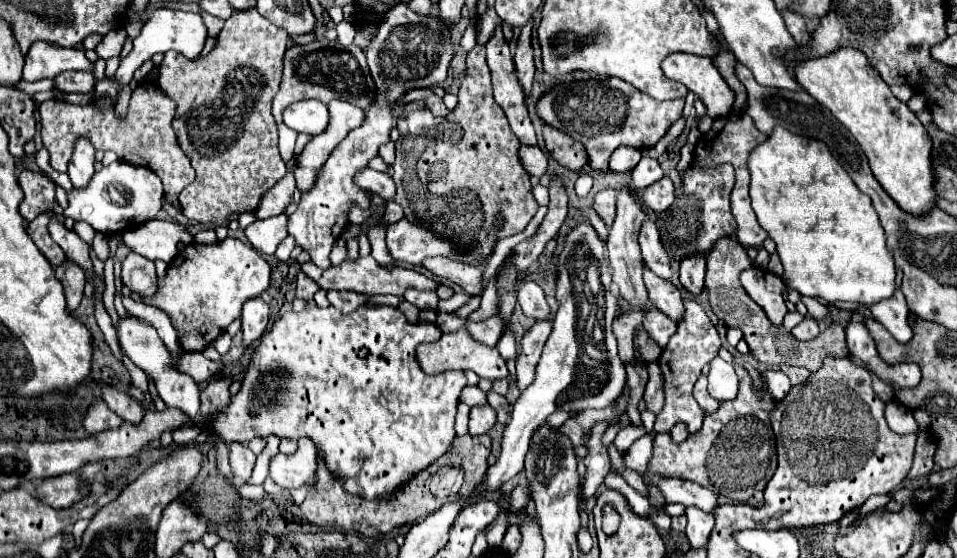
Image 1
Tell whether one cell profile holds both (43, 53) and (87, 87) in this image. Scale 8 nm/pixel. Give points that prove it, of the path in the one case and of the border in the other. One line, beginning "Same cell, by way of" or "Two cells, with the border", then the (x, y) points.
Two cells, with the border (54, 79), (57, 76), (59, 76), (59, 74), (65, 73), (66, 71), (81, 71), (86, 73), (92, 73)

